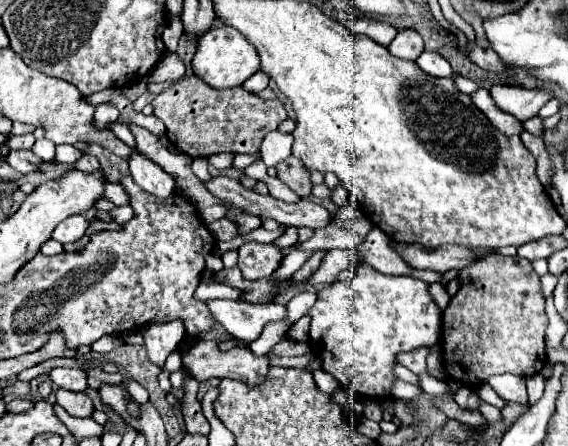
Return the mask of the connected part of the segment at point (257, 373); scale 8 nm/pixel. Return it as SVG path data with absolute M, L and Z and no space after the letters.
M201 340L191 347L191 350L183 352L183 368L187 374L199 382L209 380L209 378L233 378L241 380L249 386L257 386L265 380L269 360L267 356L253 356L249 348L231 348L227 352L221 352L217 342L211 340Z

